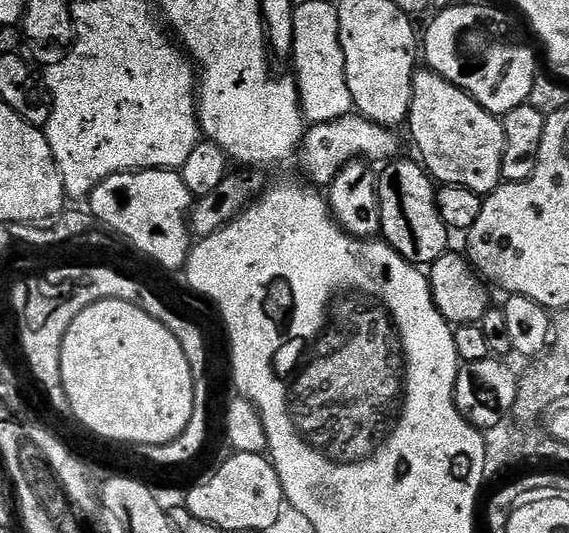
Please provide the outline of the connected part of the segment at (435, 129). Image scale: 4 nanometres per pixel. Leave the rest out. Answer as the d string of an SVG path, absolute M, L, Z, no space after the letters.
M432 70L414 72L409 127L422 154L422 166L439 184L460 185L485 197L503 182L504 129L501 118L485 111L467 91L461 91Z

